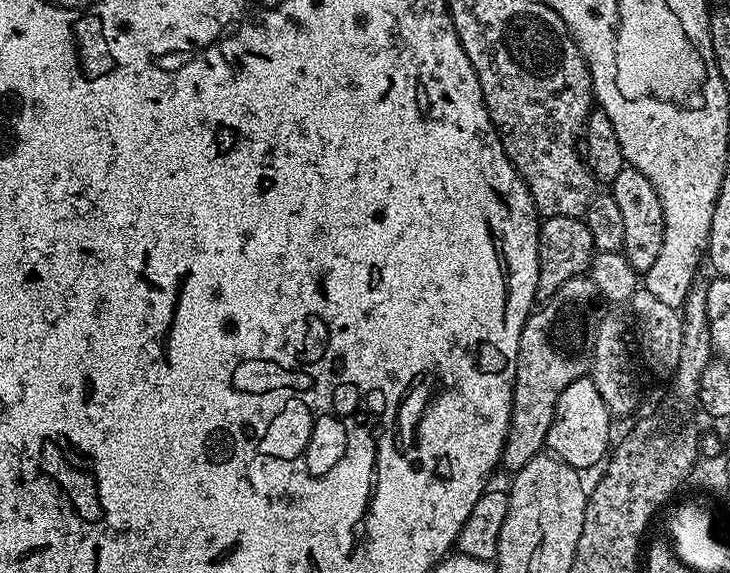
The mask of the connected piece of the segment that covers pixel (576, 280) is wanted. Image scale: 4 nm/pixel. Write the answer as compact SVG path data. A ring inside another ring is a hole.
M588 275L575 276L570 278L570 282L558 286L558 290L554 290L552 297L543 301L524 323L516 359L516 380L512 383L512 418L506 434L502 457L503 467L508 467L509 473L520 472L522 466L526 466L526 462L530 462L530 458L541 455L545 451L548 443L548 431L556 413L558 398L562 398L562 392L566 390L566 386L570 386L570 382L589 375L592 353L596 351L598 335L596 300L600 299L598 286L594 286L594 282Z

